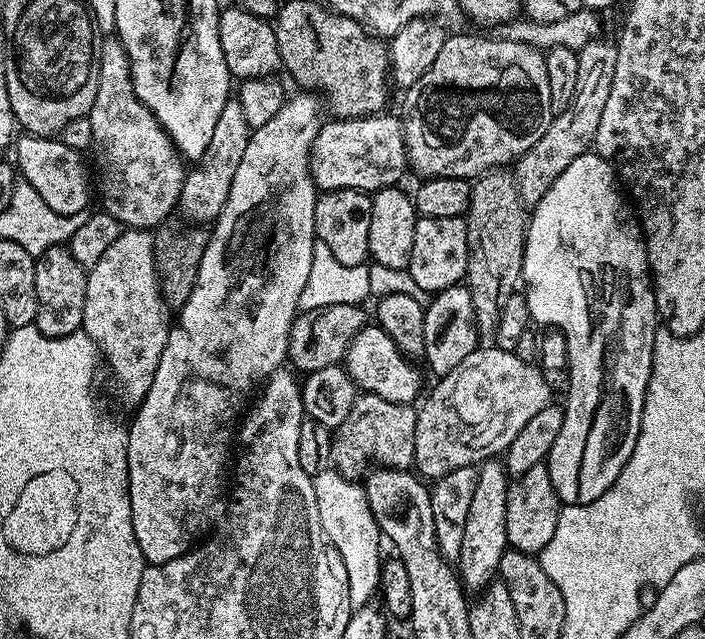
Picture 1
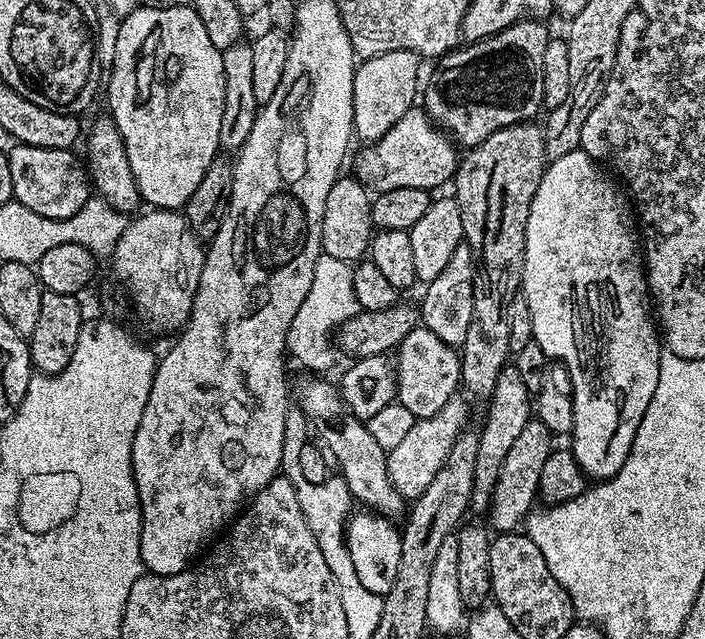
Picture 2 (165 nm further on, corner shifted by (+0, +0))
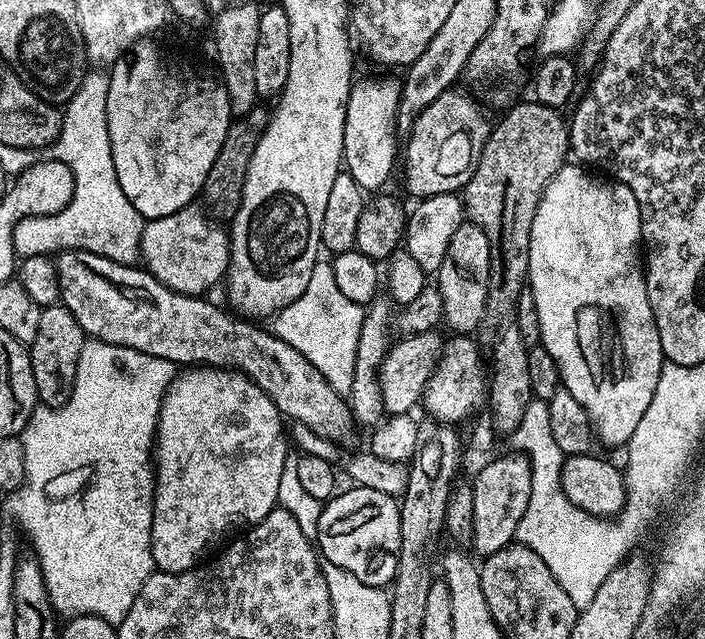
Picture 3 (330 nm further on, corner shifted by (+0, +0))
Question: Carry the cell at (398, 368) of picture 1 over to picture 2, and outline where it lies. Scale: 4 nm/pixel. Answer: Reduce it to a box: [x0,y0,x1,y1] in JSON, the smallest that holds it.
[394,326,462,420]

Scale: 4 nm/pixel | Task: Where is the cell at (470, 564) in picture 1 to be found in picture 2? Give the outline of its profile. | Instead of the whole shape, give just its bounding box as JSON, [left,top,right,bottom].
[471,366,534,513]

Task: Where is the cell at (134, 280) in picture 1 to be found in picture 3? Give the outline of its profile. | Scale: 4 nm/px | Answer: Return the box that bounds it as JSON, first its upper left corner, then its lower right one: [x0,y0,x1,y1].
[140,206,233,296]

